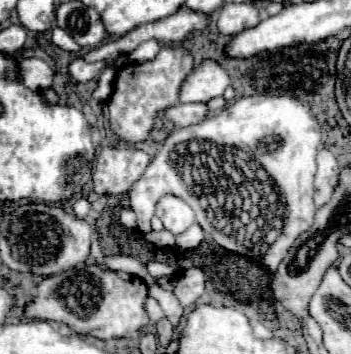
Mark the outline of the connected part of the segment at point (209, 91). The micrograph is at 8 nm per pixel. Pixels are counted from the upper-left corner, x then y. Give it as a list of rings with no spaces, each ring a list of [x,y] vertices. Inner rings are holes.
[[[203,61],[183,83],[181,87],[181,103],[207,103],[231,85],[225,69],[215,61]]]

